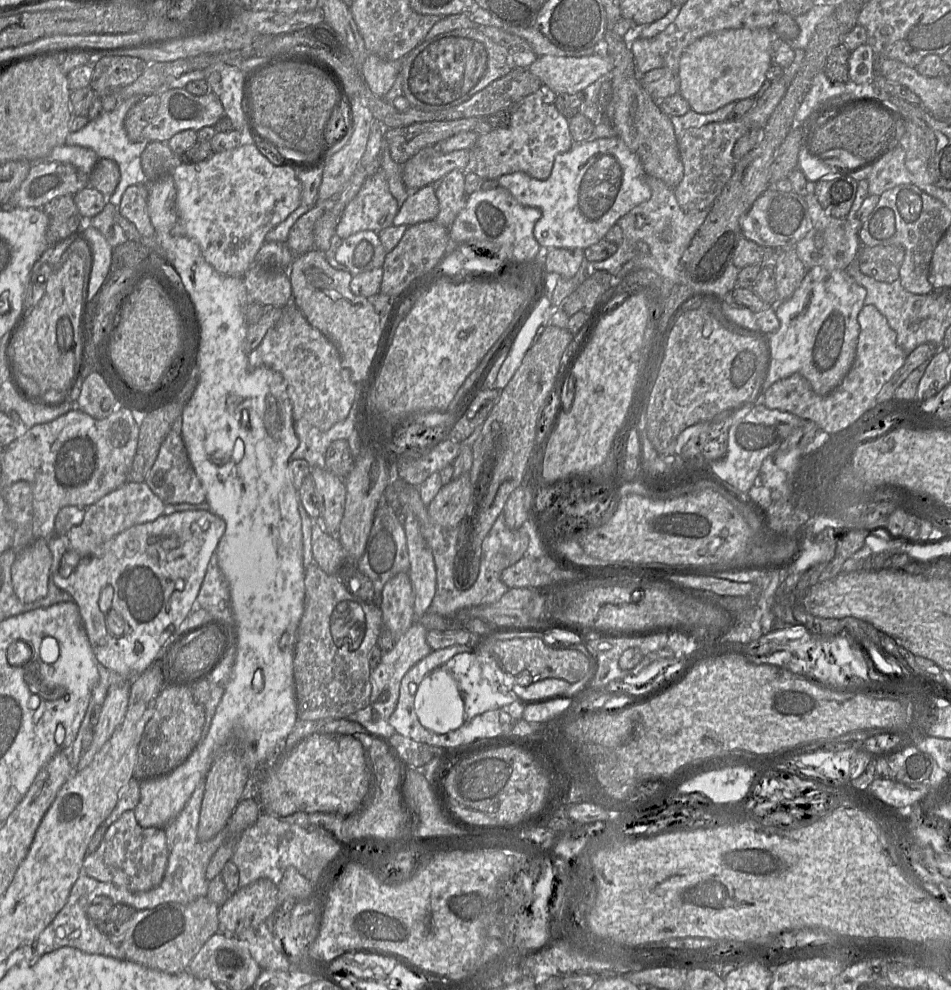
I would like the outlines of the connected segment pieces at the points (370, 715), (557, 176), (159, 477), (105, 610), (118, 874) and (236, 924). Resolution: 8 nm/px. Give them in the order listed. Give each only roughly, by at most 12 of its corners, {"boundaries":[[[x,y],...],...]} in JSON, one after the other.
{"boundaries":[[[416,621],[371,671],[369,705],[346,719],[388,740],[404,675],[432,652]],[[618,136],[574,143],[545,180],[497,181],[541,211],[544,249],[584,250],[651,198]],[[177,417],[144,482],[165,504],[200,504],[206,494]],[[164,513],[53,581],[132,679],[183,632],[225,522]],[[133,811],[88,845],[82,873],[131,892],[161,883],[164,828]],[[260,878],[219,907],[226,937],[280,917],[278,886]]]}

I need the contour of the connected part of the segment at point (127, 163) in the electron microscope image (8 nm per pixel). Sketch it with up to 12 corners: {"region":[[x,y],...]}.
{"region":[[129,98],[69,132],[66,144],[92,149],[120,170],[108,202],[120,206],[129,186],[149,183],[141,165],[148,141],[130,141]]}

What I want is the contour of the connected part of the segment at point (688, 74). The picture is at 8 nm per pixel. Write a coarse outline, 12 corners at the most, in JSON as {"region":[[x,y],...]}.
{"region":[[768,28],[689,45],[679,93],[707,114],[757,96],[772,64]]}

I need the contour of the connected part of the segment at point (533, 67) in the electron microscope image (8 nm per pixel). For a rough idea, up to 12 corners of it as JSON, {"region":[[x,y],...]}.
{"region":[[605,54],[543,55],[527,68],[556,94],[608,78]]}

